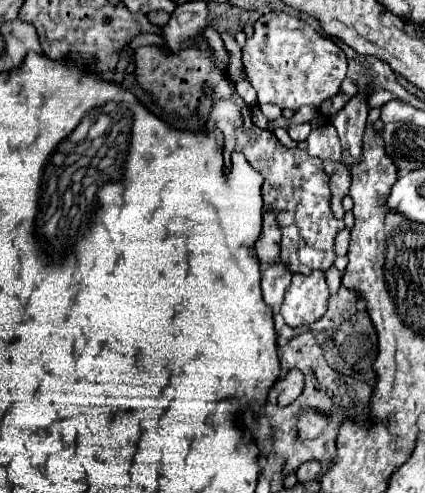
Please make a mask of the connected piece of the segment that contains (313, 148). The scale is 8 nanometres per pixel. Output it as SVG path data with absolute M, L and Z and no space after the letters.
M330 121L320 127L314 127L312 133L308 135L306 143L308 143L308 155L318 157L318 159L340 161L342 147L338 141L338 133Z

